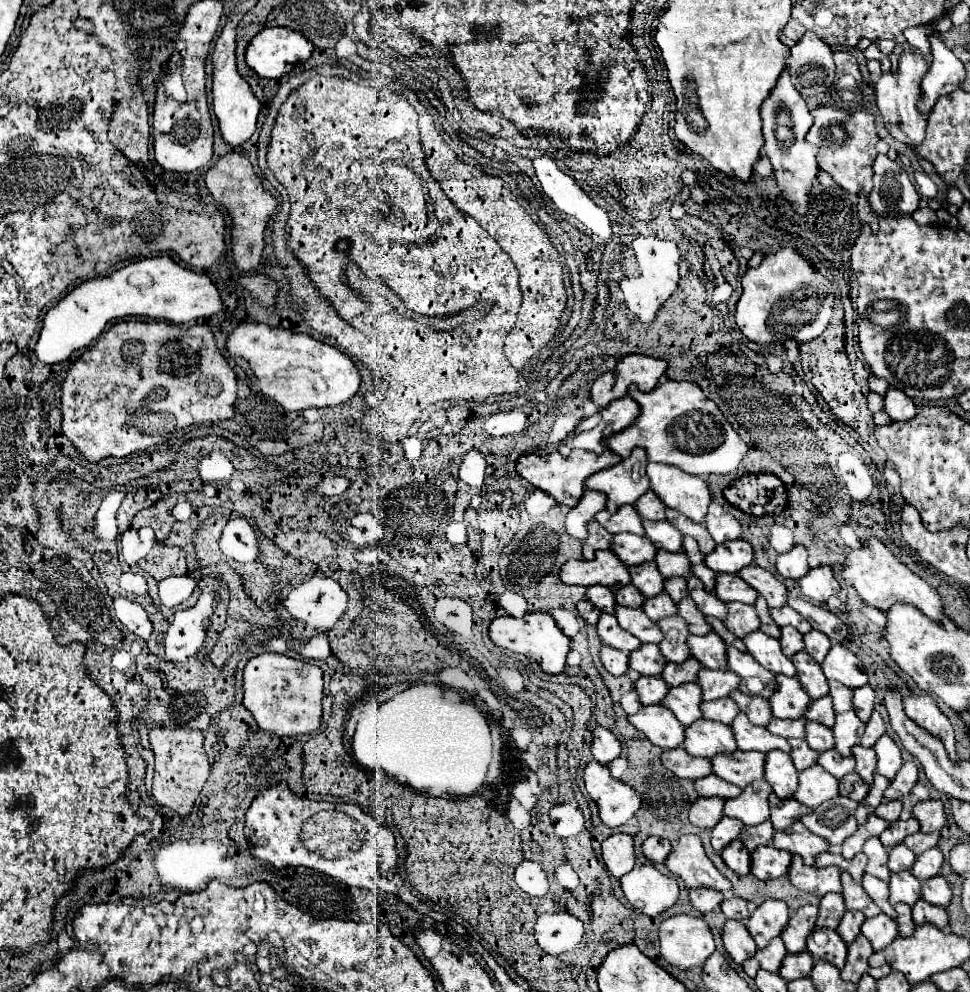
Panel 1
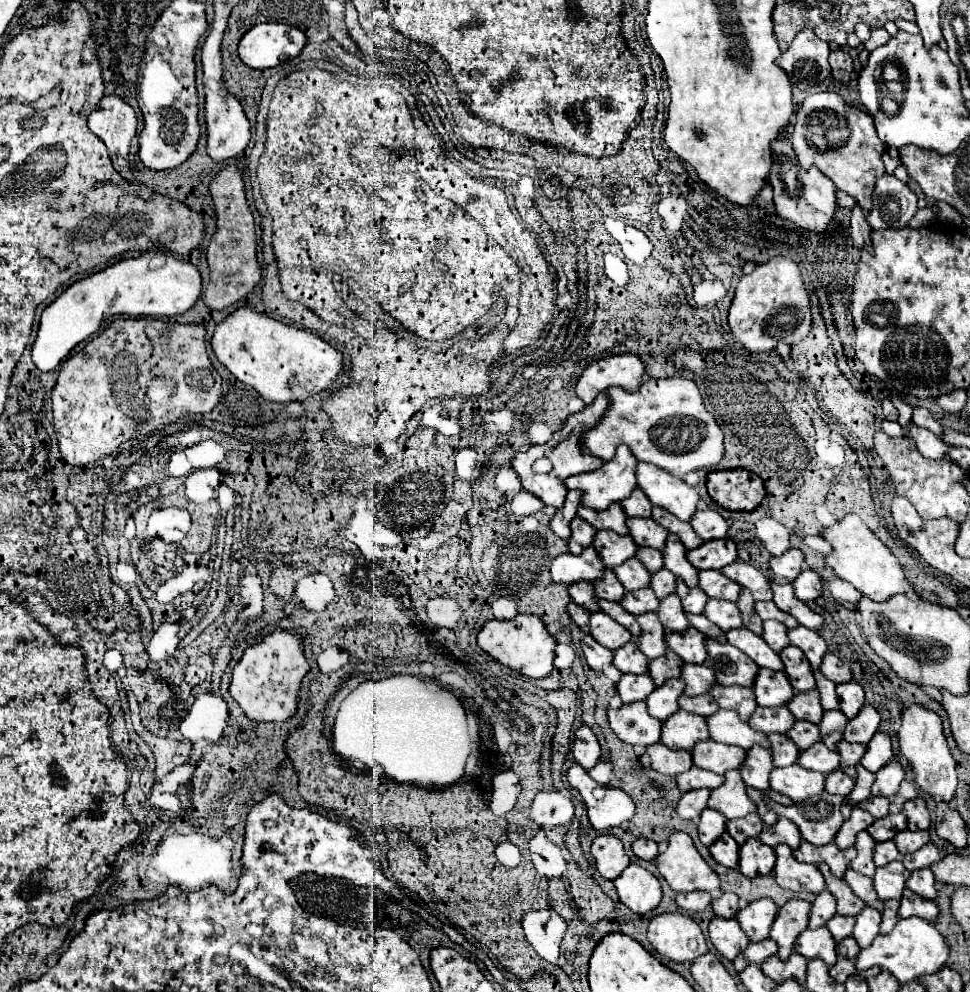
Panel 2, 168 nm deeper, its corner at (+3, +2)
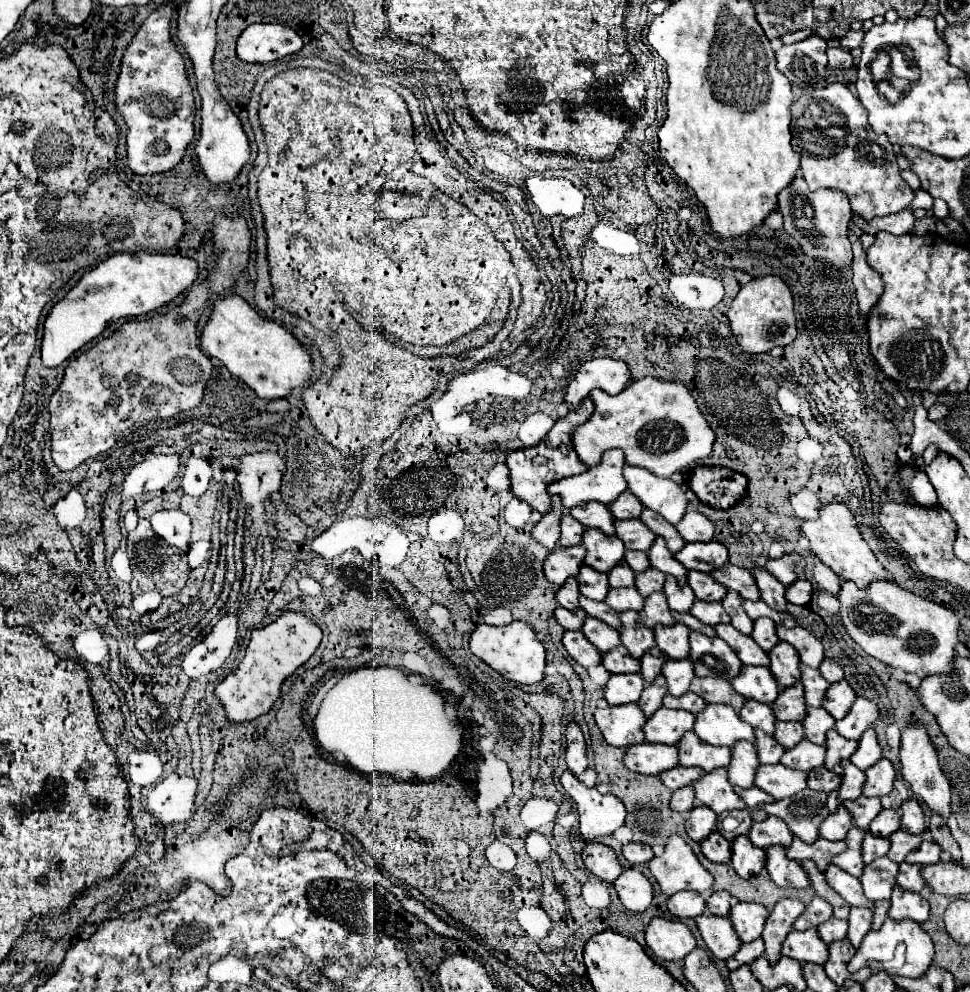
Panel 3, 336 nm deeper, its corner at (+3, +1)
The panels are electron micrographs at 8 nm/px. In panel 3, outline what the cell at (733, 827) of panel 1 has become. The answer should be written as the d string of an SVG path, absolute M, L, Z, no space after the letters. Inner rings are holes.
M696 806L690 810L690 816L686 820L686 834L700 842L704 840L712 830L716 828L716 814L704 806Z

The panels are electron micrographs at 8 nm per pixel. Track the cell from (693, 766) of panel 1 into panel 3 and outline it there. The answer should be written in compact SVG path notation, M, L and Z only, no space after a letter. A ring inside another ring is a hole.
M634 744L626 748L624 766L638 774L660 774L678 764L676 746L668 744Z

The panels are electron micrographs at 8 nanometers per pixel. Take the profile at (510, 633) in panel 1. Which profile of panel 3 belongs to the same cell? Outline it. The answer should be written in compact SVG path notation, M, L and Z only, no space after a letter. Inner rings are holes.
M512 622L508 626L478 624L470 636L470 652L516 684L536 684L544 678L546 650L534 630L524 622Z

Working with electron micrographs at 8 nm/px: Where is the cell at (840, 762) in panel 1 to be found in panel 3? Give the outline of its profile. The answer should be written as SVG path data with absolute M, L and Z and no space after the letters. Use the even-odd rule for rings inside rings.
M802 740L794 748L788 748L784 752L780 764L802 772L808 772L810 768L820 768L824 764L824 746L816 746L808 740Z

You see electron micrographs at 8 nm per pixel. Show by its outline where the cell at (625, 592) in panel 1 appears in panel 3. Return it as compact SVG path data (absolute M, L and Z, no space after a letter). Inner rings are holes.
M586 564L580 566L580 572L578 572L576 580L578 580L580 594L586 596L586 598L592 598L592 600L604 600L604 596L610 590L606 574L596 572L594 568L588 568Z

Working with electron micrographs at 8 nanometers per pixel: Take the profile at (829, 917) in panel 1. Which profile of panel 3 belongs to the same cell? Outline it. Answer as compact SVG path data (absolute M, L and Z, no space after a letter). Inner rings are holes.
M814 896L812 902L806 906L806 910L796 918L794 930L816 928L818 924L822 924L828 918L832 918L832 906L828 906L826 900L820 900L818 896Z

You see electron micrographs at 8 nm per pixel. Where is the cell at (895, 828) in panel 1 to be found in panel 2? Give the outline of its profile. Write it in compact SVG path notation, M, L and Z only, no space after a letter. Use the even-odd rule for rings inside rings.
M888 815L884 819L876 819L872 823L872 827L868 827L868 833L872 835L874 841L888 841L888 839L894 839L896 833L898 833L898 827L896 827L896 817L894 815Z

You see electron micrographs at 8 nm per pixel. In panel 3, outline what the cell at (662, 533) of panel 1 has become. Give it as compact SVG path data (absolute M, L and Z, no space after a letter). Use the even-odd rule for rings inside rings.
M614 520L616 536L624 542L628 550L648 550L652 546L652 532L640 524L640 520Z

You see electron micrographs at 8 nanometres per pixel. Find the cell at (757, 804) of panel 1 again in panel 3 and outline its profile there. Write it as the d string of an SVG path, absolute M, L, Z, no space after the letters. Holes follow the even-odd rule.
M714 768L712 772L702 774L698 780L692 782L692 788L696 794L696 804L708 806L716 814L746 808L746 804L728 784L726 768Z

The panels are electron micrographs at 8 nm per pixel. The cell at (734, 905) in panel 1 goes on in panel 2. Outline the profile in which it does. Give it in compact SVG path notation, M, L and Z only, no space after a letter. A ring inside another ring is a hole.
M718 893L714 899L712 899L712 909L718 917L724 917L724 919L732 919L736 917L738 913L738 895L736 893Z

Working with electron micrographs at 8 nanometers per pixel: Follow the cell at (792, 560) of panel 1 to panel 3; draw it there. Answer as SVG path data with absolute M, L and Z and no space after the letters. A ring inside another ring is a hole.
M784 554L778 560L768 560L766 562L766 570L784 586L790 586L802 572L804 572L804 558L800 554Z

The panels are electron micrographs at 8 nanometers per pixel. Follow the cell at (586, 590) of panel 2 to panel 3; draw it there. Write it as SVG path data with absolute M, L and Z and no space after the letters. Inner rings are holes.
M568 578L568 580L564 582L564 586L558 588L558 592L556 592L556 602L558 602L562 608L566 608L566 610L580 608L578 596L580 596L580 592L578 592L576 578Z

